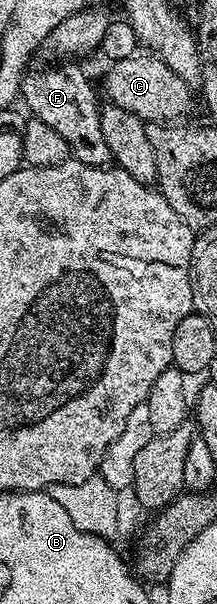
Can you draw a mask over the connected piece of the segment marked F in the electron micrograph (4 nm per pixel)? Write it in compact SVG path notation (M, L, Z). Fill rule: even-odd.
M67 61L62 65L51 66L55 67L41 72L40 75L31 76L31 73L24 75L21 90L22 102L25 101L31 106L30 114L34 118L45 121L45 125L49 125L49 129L57 129L57 133L61 133L61 137L65 137L74 158L81 160L83 163L110 164L113 158L109 149L109 141L105 141L105 133L101 131L101 102L99 103L100 96L97 91L97 96L95 96L95 91L91 88L86 73L79 68L80 64L78 62Z

